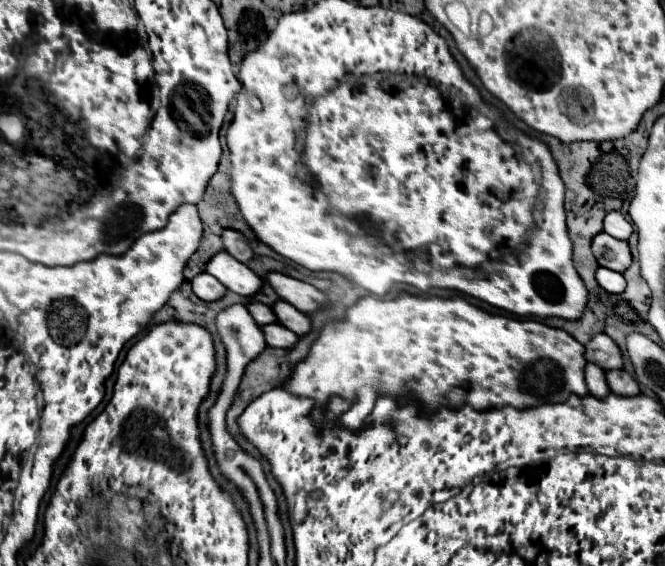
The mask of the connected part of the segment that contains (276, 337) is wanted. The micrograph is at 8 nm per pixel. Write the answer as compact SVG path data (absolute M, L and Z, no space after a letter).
M270 323L270 325L262 325L260 327L264 333L264 339L270 347L280 347L280 349L288 349L296 343L298 335L292 333L290 329L284 329L280 323Z

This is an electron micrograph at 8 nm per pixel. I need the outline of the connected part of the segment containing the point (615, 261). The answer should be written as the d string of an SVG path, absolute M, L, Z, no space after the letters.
M604 231L592 239L592 251L594 251L594 257L600 267L606 267L606 269L612 269L618 273L624 273L632 263L628 243L614 239Z

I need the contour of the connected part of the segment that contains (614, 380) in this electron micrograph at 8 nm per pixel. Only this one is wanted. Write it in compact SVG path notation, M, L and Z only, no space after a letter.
M608 371L606 373L606 381L608 381L608 387L612 393L616 395L622 395L622 397L634 397L634 395L640 395L640 389L638 389L638 383L626 373L626 371Z

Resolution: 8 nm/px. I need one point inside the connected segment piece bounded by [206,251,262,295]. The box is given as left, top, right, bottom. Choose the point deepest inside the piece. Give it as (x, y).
(232, 274)

